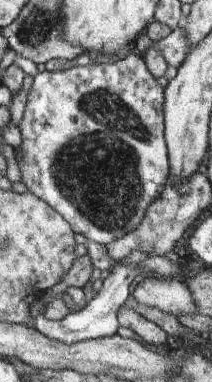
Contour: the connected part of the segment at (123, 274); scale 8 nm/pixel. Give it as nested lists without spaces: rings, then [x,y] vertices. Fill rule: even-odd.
[[[138,250],[129,258],[119,261],[118,265],[112,270],[111,275],[102,281],[102,287],[96,293],[96,296],[89,296],[88,302],[81,311],[69,313],[61,320],[47,320],[42,313],[36,318],[35,327],[42,335],[51,340],[70,345],[90,338],[101,338],[104,336],[114,335],[119,326],[117,313],[129,297],[129,286],[138,274],[141,274],[136,267],[141,261],[146,259],[147,255]]]

